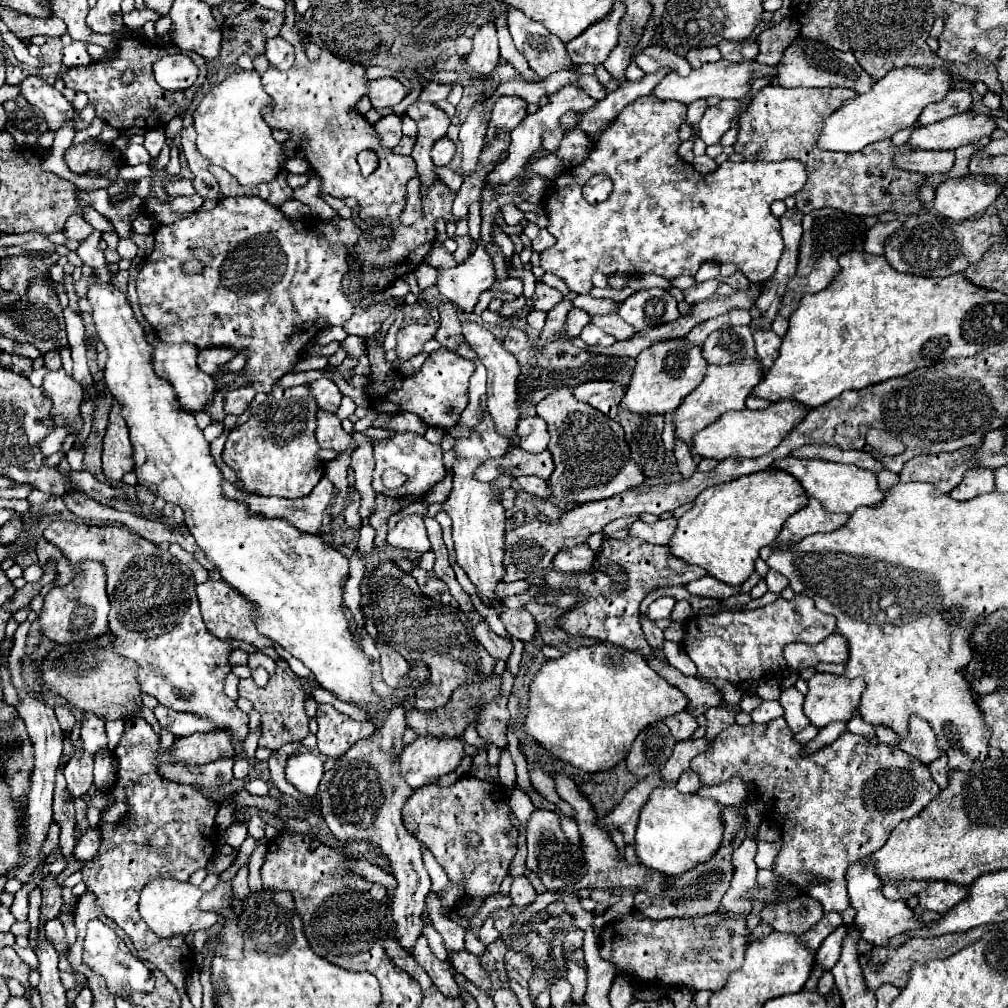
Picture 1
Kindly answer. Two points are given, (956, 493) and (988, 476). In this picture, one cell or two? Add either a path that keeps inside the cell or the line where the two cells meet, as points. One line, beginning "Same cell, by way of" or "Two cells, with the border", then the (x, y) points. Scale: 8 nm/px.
Same cell, by way of (958, 495)

